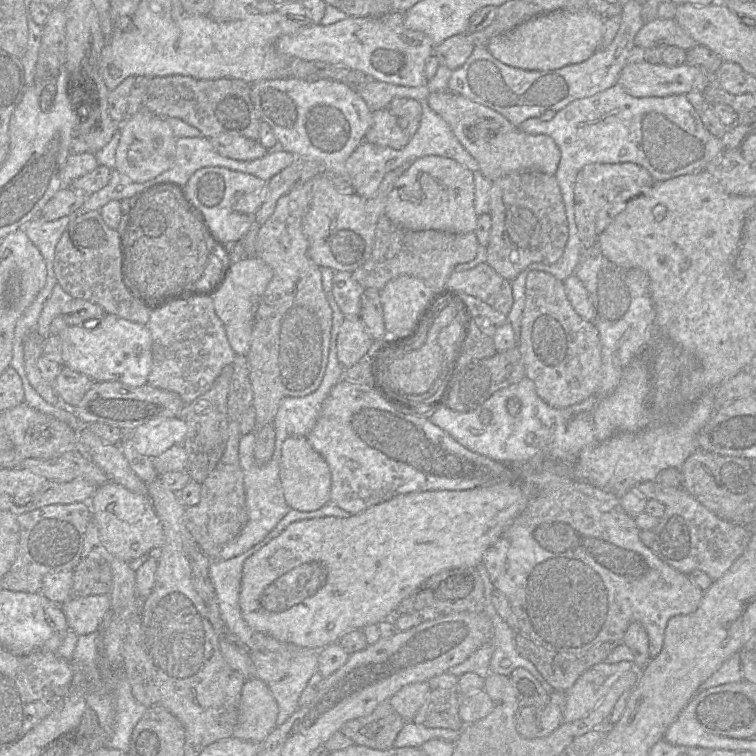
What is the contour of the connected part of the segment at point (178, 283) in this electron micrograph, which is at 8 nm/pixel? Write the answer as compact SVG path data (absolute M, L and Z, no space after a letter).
M161 183L141 192L122 234L129 277L148 299L193 286L209 264L204 228L188 207L182 189L173 183Z

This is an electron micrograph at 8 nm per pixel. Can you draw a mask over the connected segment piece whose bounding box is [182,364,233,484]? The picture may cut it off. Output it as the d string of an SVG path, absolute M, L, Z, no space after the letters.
M232 364L225 365L212 387L183 410L182 419L187 425L183 446L188 455L189 474L191 479L200 484L215 469L226 448L229 424L227 399L232 374Z

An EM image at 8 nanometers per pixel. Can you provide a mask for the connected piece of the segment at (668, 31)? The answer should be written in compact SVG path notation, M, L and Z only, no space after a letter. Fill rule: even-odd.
M655 18L644 23L634 38L634 44L644 49L676 46L684 51L696 45L674 19Z

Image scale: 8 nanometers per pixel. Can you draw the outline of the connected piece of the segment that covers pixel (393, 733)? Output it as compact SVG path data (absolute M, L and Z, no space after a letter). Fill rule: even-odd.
M385 701L370 715L346 722L340 732L354 744L376 750L388 750L393 748L397 735L406 723L389 701Z

